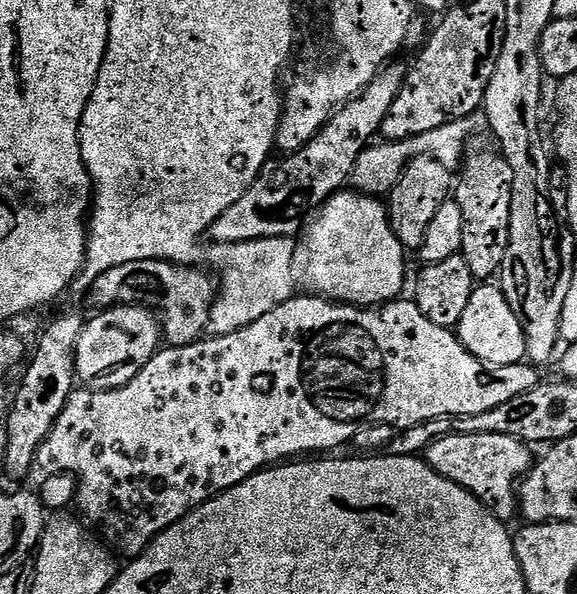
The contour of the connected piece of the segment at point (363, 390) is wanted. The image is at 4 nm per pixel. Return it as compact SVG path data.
M296 294L294 299L277 305L273 313L265 313L261 321L245 329L237 329L228 335L212 334L193 345L184 347L164 346L156 351L149 365L145 365L145 369L141 369L141 373L137 373L137 377L133 377L133 381L129 381L123 387L112 391L76 389L71 392L61 417L57 417L49 437L41 445L37 456L37 467L38 470L43 470L44 476L70 473L78 479L77 508L79 507L80 511L78 514L94 528L98 538L112 552L120 556L127 555L126 557L137 556L165 529L169 529L177 521L185 518L189 512L197 510L201 504L214 499L216 495L222 495L224 491L243 483L249 476L256 475L257 472L272 465L294 460L296 457L314 456L311 455L314 451L331 453L334 452L331 451L334 447L343 447L346 443L348 446L354 440L355 434L370 423L406 429L434 419L456 419L462 415L485 413L485 409L497 409L497 405L505 405L505 401L513 401L513 397L521 397L521 393L529 393L529 389L533 389L540 382L541 376L535 372L538 370L530 362L493 367L473 357L473 353L465 349L465 345L452 328L433 325L433 321L429 321L429 317L421 313L421 309L414 301L384 303L375 310L357 307L350 303L336 303L334 299L311 295Z

